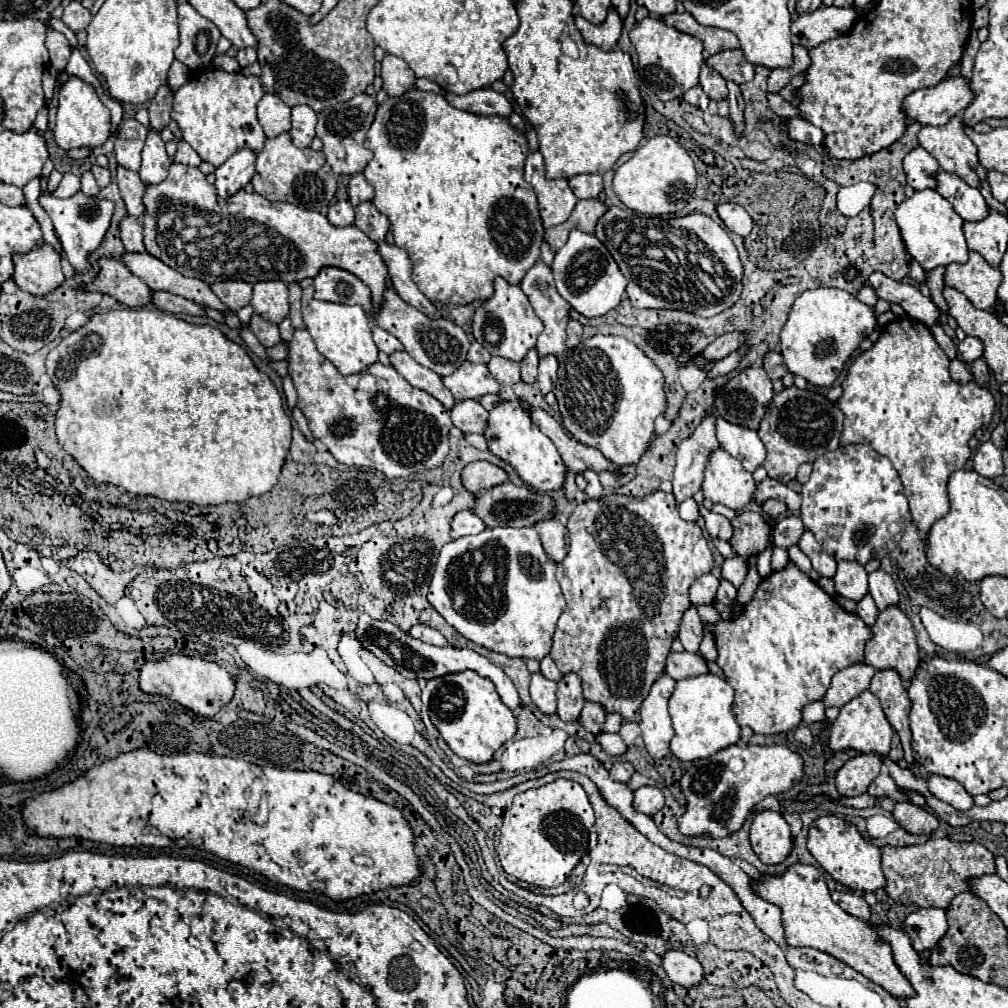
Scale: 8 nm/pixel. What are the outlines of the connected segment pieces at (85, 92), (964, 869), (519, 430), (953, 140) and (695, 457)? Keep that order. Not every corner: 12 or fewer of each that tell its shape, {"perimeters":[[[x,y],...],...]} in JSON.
{"perimeters":[[[70,77],[58,95],[54,139],[62,149],[100,147],[110,111]],[[978,843],[882,847],[886,893],[948,909],[996,871]],[[520,399],[490,411],[488,449],[532,489],[564,487],[566,465]],[[960,117],[918,141],[946,173],[980,187],[976,147]],[[708,411],[680,443],[676,503],[700,491],[710,453],[720,449]]]}

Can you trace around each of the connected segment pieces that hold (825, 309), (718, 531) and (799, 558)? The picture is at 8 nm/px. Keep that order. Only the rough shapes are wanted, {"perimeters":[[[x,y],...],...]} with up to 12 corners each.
{"perimeters":[[[842,289],[804,291],[782,327],[790,373],[832,387],[880,329]],[[700,507],[712,539],[732,539],[734,529],[726,517]],[[798,545],[788,549],[790,561],[812,581],[818,581],[810,559]]]}

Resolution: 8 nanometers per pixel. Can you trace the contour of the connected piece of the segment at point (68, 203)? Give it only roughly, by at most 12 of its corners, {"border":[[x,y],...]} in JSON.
{"border":[[40,195],[70,265],[90,271],[90,253],[110,227],[114,203]]}

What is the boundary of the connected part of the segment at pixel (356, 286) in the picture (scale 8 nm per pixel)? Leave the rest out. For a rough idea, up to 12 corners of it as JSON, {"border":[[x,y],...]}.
{"border":[[326,267],[314,299],[360,305],[374,313],[370,289],[352,273]]}

